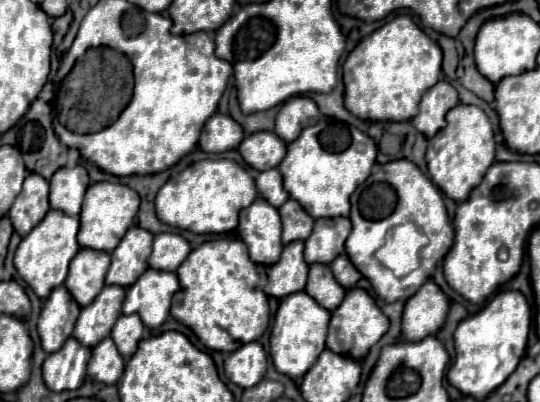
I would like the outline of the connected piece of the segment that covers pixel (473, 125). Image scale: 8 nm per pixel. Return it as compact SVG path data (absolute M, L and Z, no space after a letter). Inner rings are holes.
M458 104L446 114L446 128L442 128L434 138L428 140L428 172L432 182L452 200L464 202L474 186L482 182L486 170L494 162L494 134L488 116L478 106Z

